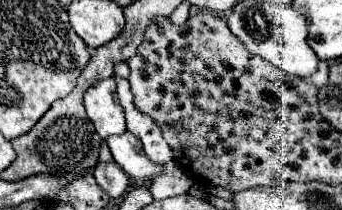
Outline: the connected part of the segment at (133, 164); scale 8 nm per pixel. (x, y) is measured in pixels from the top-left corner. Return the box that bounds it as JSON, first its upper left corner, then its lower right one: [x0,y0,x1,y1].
[105,131,161,179]

